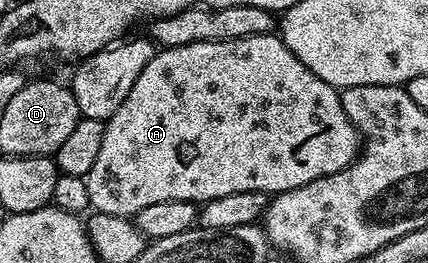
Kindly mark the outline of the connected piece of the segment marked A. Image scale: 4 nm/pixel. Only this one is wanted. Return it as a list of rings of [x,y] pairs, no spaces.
[[[271,32],[246,39],[186,43],[186,47],[161,48],[157,51],[154,59],[146,63],[142,75],[138,75],[134,87],[130,87],[130,95],[126,95],[122,107],[118,107],[118,111],[114,111],[114,115],[108,118],[98,160],[94,167],[90,167],[84,182],[86,191],[90,191],[90,206],[95,212],[132,219],[138,211],[142,211],[142,207],[150,207],[150,203],[166,203],[166,199],[203,203],[222,199],[222,195],[234,195],[234,191],[262,191],[269,195],[285,193],[294,187],[314,183],[314,179],[342,172],[356,160],[361,148],[360,132],[354,127],[346,111],[342,111],[340,90],[318,79],[318,75],[314,75],[314,71],[310,71],[310,67],[306,67],[306,63],[302,63],[302,59],[298,59],[294,51],[290,51],[290,47],[286,47],[284,40]]]

